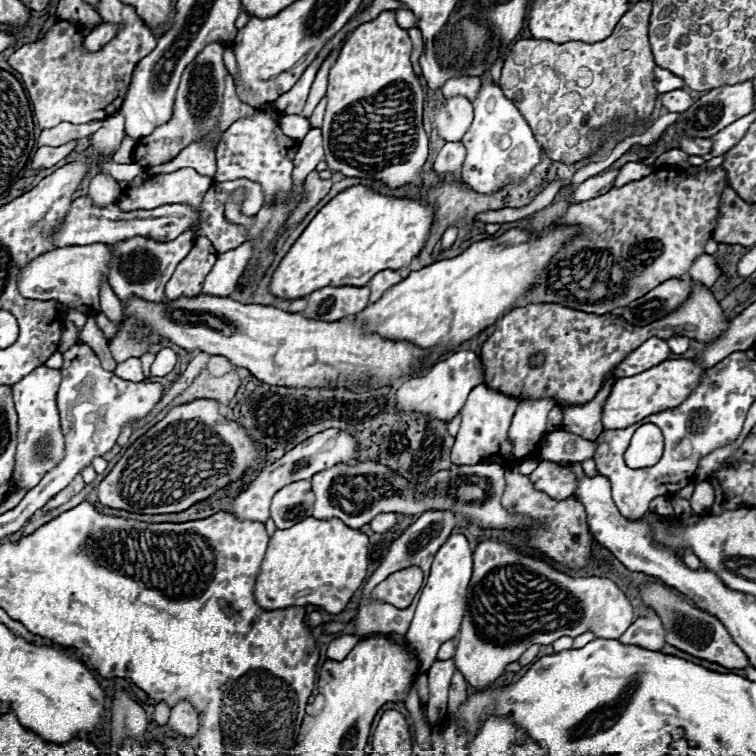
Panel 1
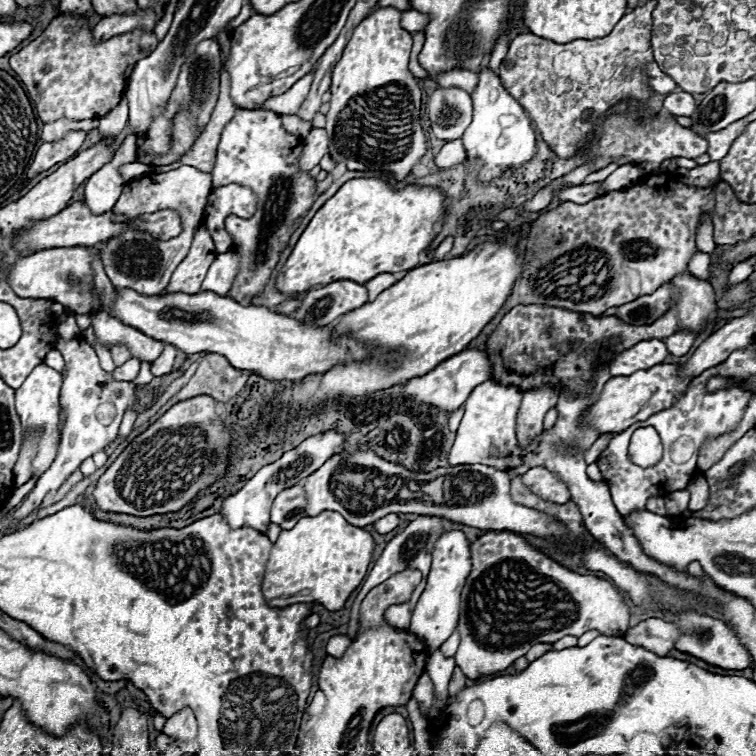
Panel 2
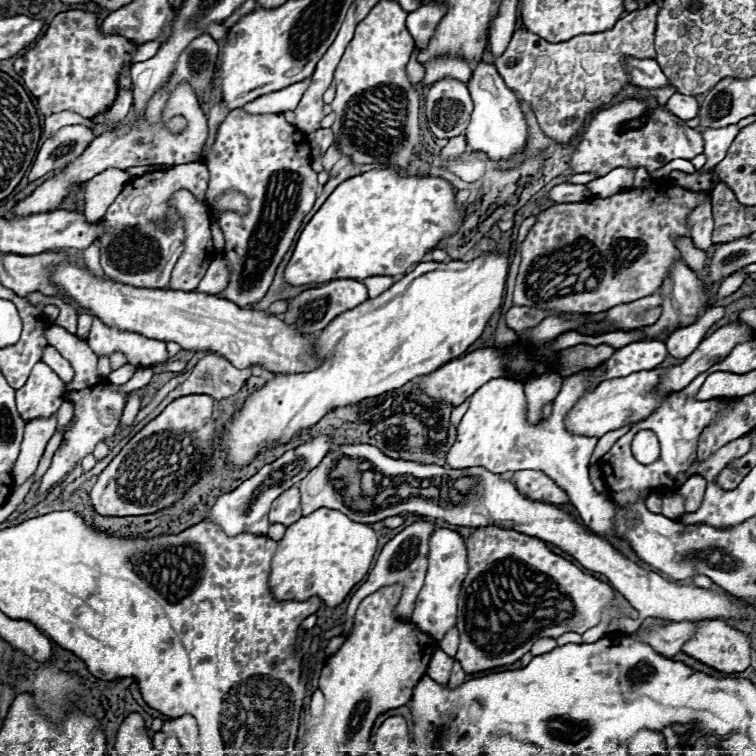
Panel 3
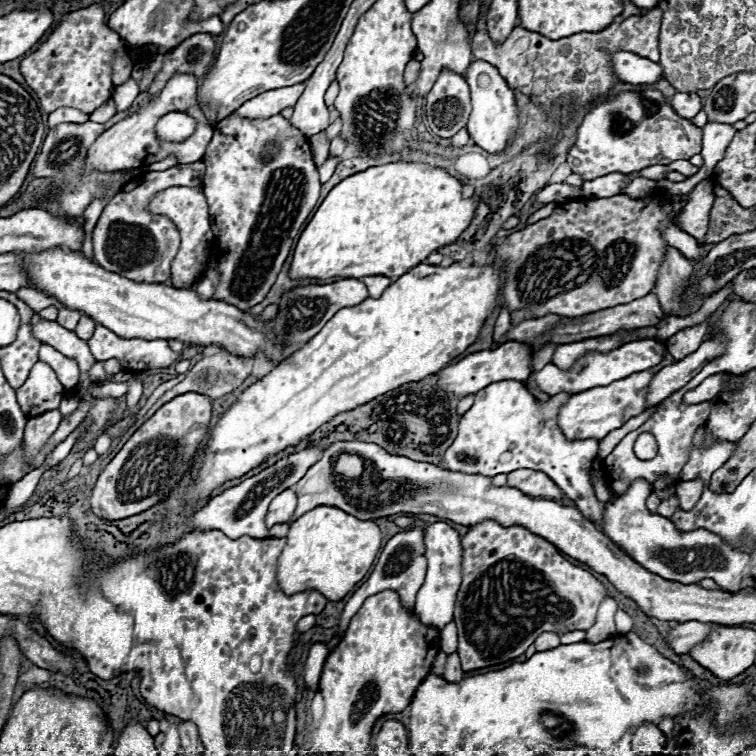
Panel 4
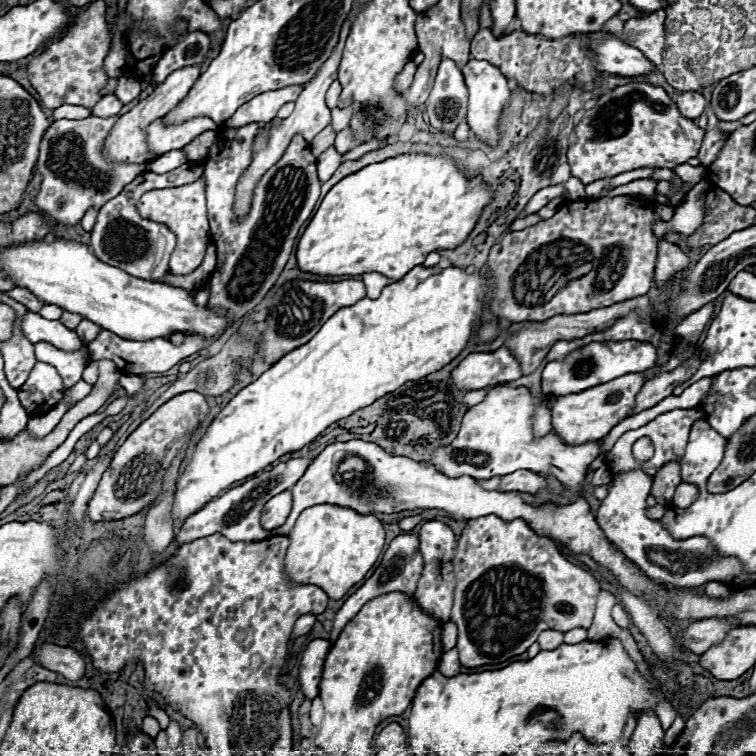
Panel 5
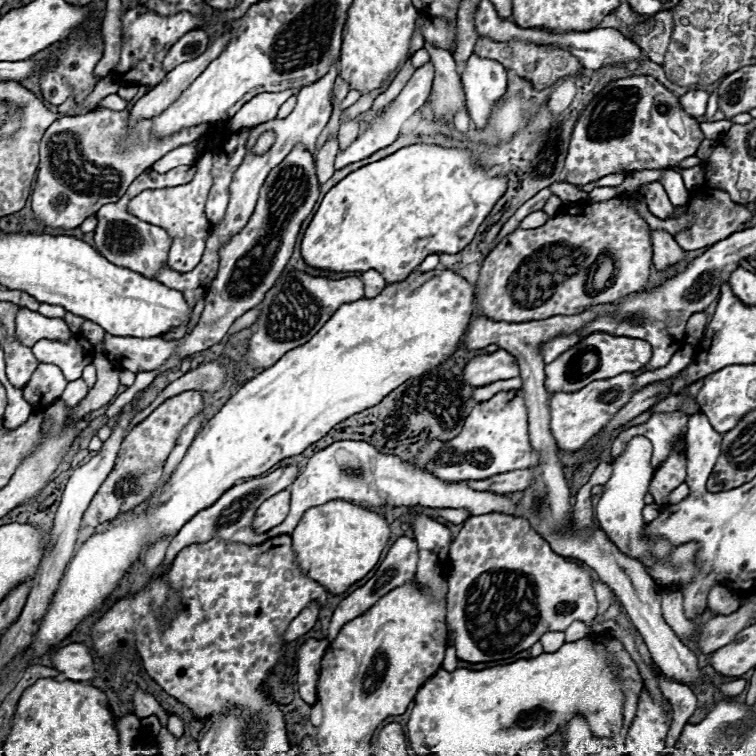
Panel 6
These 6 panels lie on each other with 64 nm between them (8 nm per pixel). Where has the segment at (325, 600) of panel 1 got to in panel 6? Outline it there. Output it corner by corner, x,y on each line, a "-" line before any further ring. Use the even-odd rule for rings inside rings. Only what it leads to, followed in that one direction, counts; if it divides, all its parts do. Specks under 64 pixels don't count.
336,500
304,512
292,532
292,550
304,576
322,584
330,594
342,594
376,566
388,538
390,528
384,516
356,504

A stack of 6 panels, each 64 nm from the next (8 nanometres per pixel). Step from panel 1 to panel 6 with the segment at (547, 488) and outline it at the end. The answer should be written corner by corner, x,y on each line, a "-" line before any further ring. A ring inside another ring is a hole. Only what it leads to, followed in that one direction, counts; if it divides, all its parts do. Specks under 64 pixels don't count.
516,470
516,472
504,472
504,474
496,474
490,478
492,492
498,494
510,494
510,492
518,492
524,488
532,486
532,472
530,470

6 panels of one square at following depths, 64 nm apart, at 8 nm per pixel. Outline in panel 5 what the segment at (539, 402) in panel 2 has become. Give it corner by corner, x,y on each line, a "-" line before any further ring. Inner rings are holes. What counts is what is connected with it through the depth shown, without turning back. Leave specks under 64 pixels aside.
626,340
626,342
592,342
572,354
568,354
562,362
548,362
542,370
542,392
548,396
562,396
588,390
592,386
610,382
624,374
644,372
646,368
656,364
656,348
650,342

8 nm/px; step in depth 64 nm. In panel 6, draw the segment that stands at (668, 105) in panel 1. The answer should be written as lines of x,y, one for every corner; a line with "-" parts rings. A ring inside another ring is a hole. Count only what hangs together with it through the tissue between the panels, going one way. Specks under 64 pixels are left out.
690,90
684,96
680,96
680,106
684,108
686,114
690,114
692,118
700,118
706,112
706,102
708,102
708,94
702,90

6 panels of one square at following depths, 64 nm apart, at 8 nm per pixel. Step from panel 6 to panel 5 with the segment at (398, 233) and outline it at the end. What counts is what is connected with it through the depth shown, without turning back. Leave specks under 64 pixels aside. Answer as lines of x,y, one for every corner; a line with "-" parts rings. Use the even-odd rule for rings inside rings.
400,154
396,158
370,164
342,178
324,196
298,242
296,264
302,272
318,276
362,276
364,272
378,272
390,280
400,280
414,266
420,266
430,252
452,250
472,232
494,192
482,184
480,178
476,180
478,184
468,190
470,182
472,180
456,168
454,160
442,156

